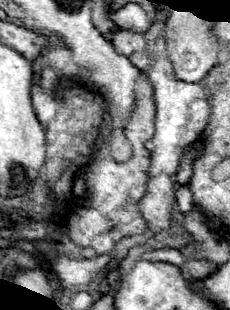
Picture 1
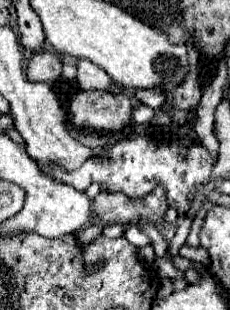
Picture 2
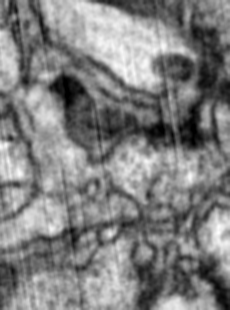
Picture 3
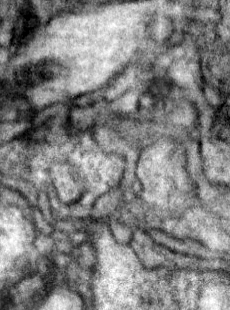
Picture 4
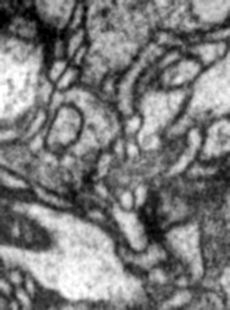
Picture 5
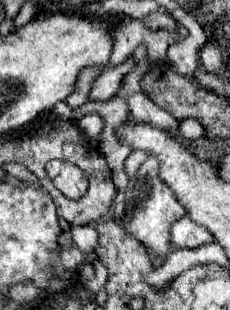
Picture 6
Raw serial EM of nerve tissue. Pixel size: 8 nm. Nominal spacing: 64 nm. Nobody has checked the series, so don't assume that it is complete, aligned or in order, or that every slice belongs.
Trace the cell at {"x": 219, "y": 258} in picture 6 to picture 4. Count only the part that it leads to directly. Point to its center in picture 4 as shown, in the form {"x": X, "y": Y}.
{"x": 218, "y": 242}

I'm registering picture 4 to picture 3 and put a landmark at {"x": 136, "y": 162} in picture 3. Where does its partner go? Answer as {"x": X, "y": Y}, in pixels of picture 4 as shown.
{"x": 93, "y": 162}

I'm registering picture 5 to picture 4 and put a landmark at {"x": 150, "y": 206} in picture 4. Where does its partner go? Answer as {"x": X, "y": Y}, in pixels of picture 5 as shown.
{"x": 152, "y": 100}

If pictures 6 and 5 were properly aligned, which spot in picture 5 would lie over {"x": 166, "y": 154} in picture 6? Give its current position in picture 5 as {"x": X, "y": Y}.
{"x": 163, "y": 150}

